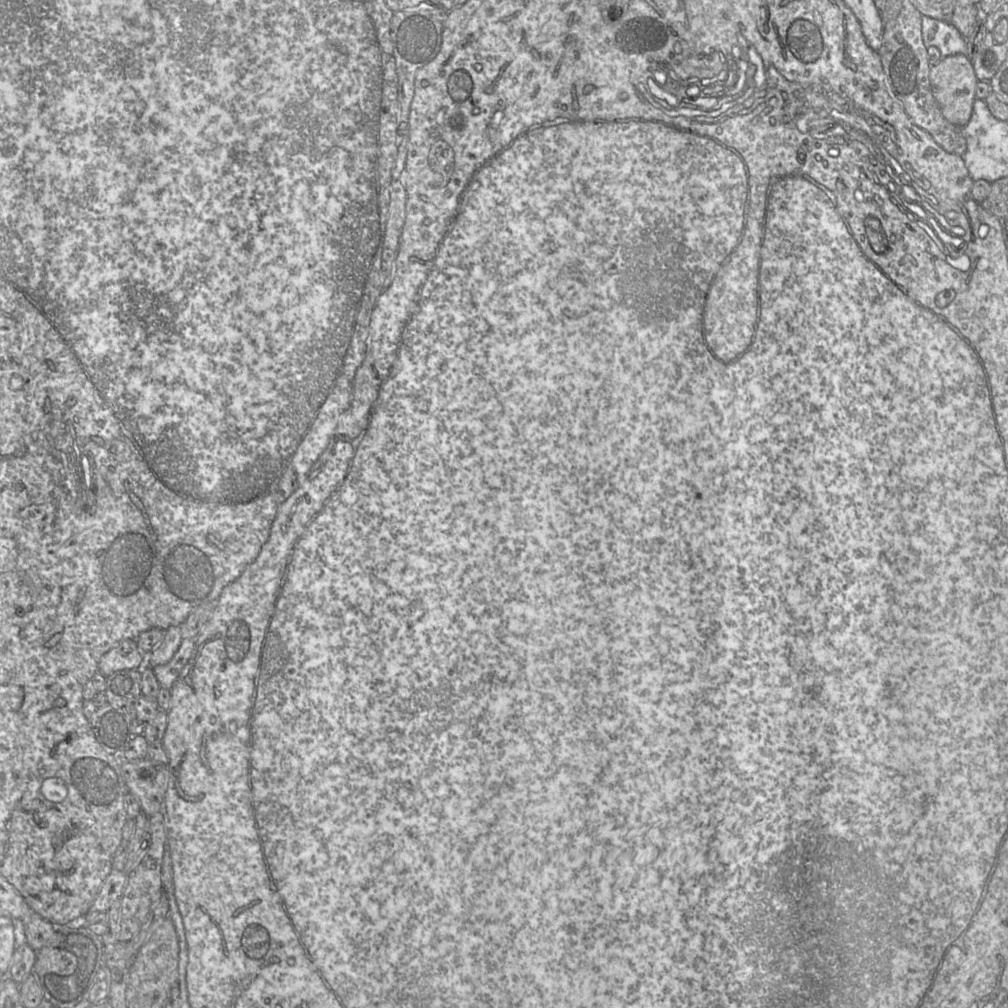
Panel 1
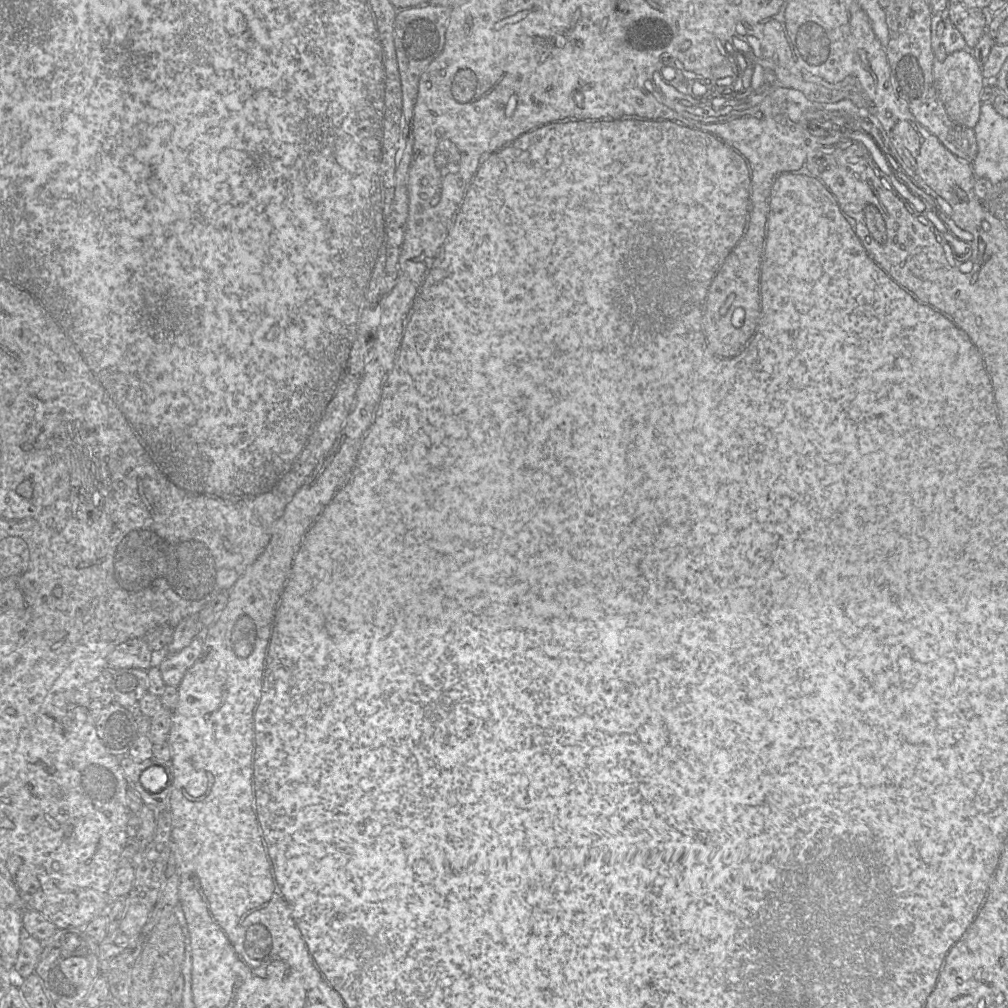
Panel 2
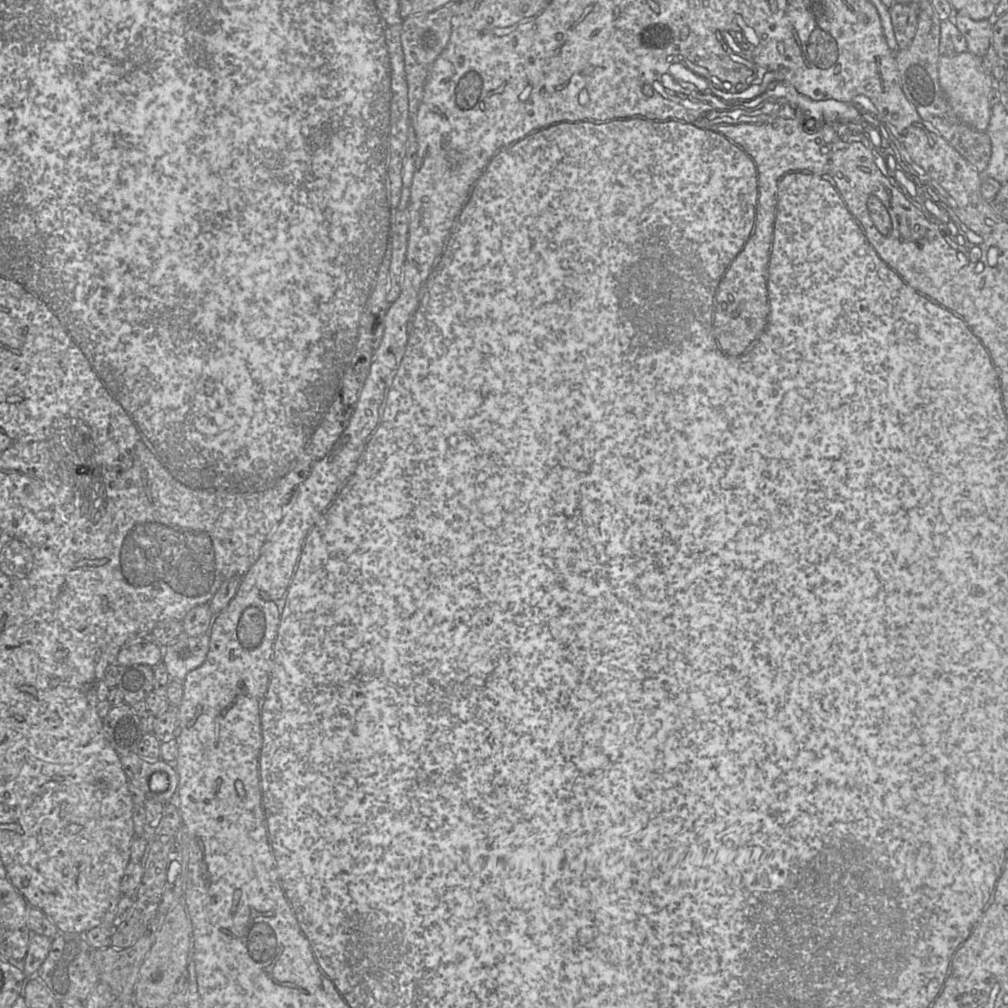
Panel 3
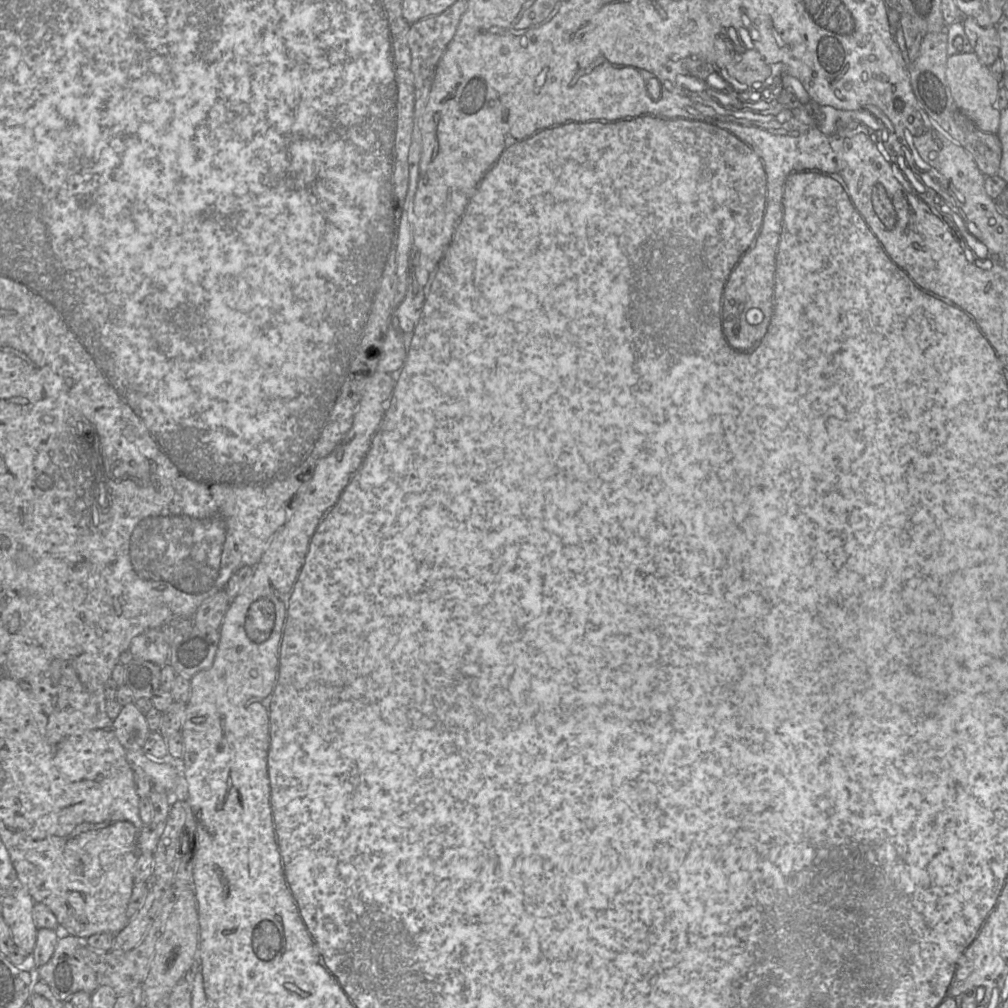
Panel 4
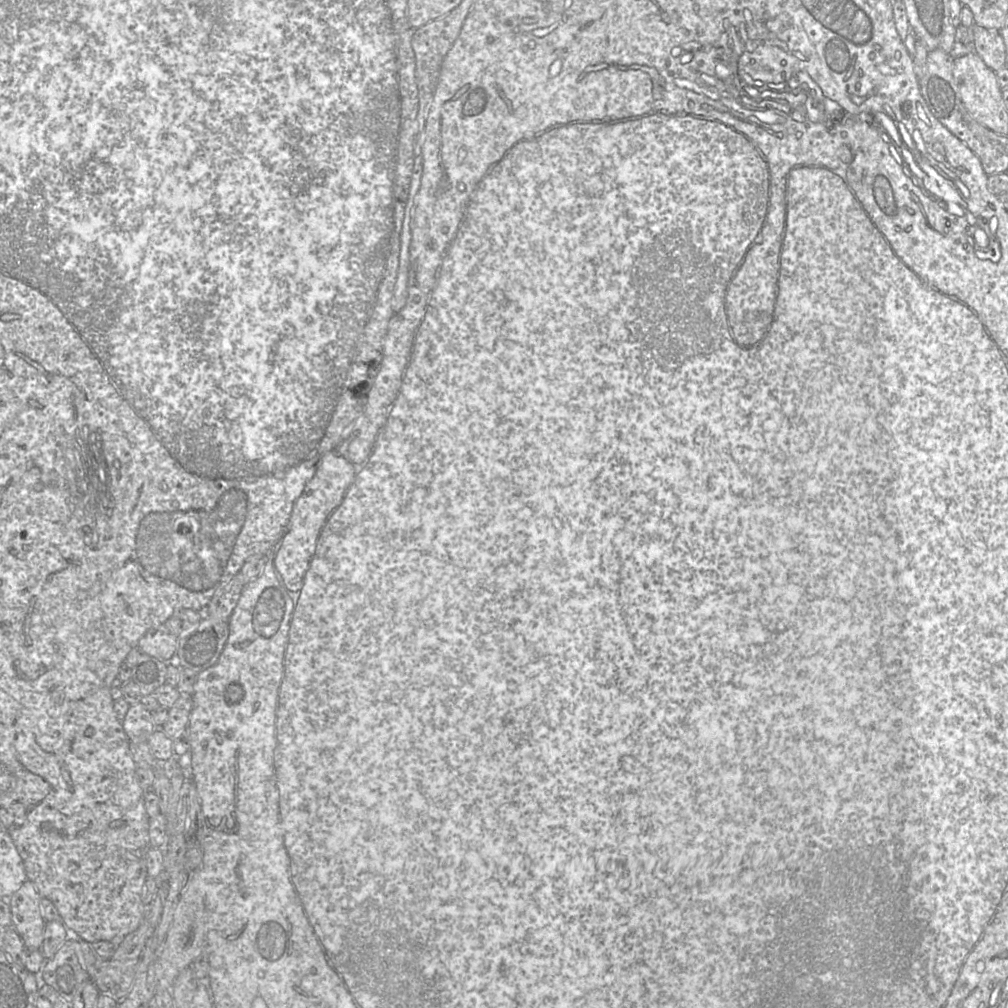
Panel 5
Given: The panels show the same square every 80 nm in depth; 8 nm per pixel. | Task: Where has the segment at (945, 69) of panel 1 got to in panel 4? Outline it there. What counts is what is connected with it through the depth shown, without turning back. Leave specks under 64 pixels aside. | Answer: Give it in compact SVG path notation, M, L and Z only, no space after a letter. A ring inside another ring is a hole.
M966 52L948 56L946 80L954 101L961 112L981 131L997 134L1001 111L996 106L996 98L1001 85L977 55L974 52Z

